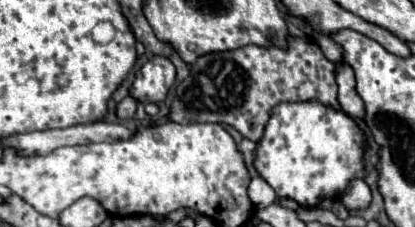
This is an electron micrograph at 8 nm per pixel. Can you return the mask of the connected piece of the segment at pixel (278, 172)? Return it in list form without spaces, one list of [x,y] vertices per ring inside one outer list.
[[[320,101],[278,103],[254,151],[254,167],[278,197],[292,199],[300,207],[316,207],[324,199],[336,201],[352,179],[366,177],[366,147],[366,133],[348,113]]]

